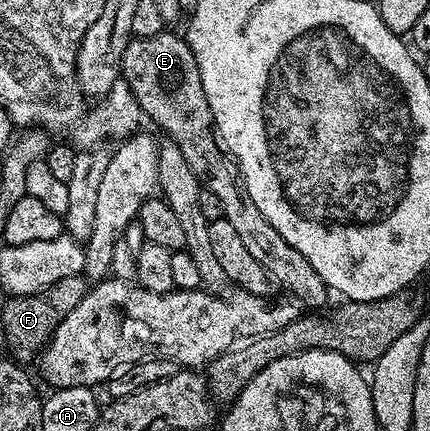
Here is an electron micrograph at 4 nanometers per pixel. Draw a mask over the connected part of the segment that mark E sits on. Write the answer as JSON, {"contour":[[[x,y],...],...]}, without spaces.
{"contour":[[[163,30],[160,34],[144,36],[129,45],[128,83],[132,94],[143,113],[149,119],[151,116],[166,131],[165,135],[180,146],[180,154],[188,158],[188,166],[192,166],[192,174],[196,174],[203,188],[220,197],[224,219],[232,222],[236,234],[244,241],[252,258],[264,266],[271,281],[277,287],[279,284],[286,291],[283,293],[289,294],[299,305],[307,304],[310,310],[325,309],[328,289],[320,274],[312,270],[312,262],[308,262],[296,246],[288,246],[288,242],[280,238],[280,230],[276,230],[276,226],[256,210],[256,202],[246,195],[237,164],[220,147],[212,110],[208,106],[208,94],[204,94],[204,82],[200,78],[200,66],[196,66],[196,58],[185,39],[170,32],[173,31]]]}

